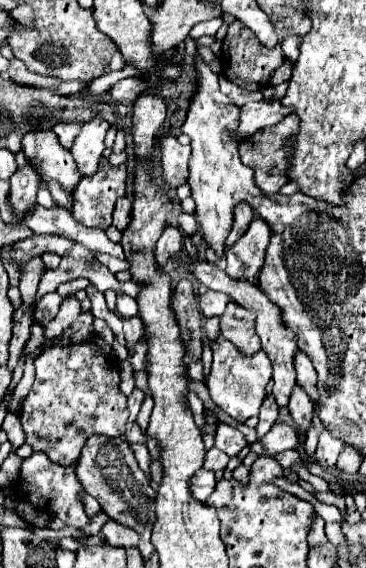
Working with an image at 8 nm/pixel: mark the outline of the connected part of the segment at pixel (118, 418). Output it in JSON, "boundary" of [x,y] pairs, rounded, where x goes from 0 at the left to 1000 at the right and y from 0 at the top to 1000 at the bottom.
{"boundary":[[[249,590],[238,600],[189,611],[139,611],[123,614],[96,632],[101,664],[96,674],[57,713],[57,748],[68,759],[68,780],[90,787],[90,794],[117,794],[128,805],[178,822],[205,822],[221,801],[221,790],[249,766],[292,766],[292,769],[331,769],[347,748],[347,699],[325,688],[325,636],[298,604],[281,600],[270,590]]]}

